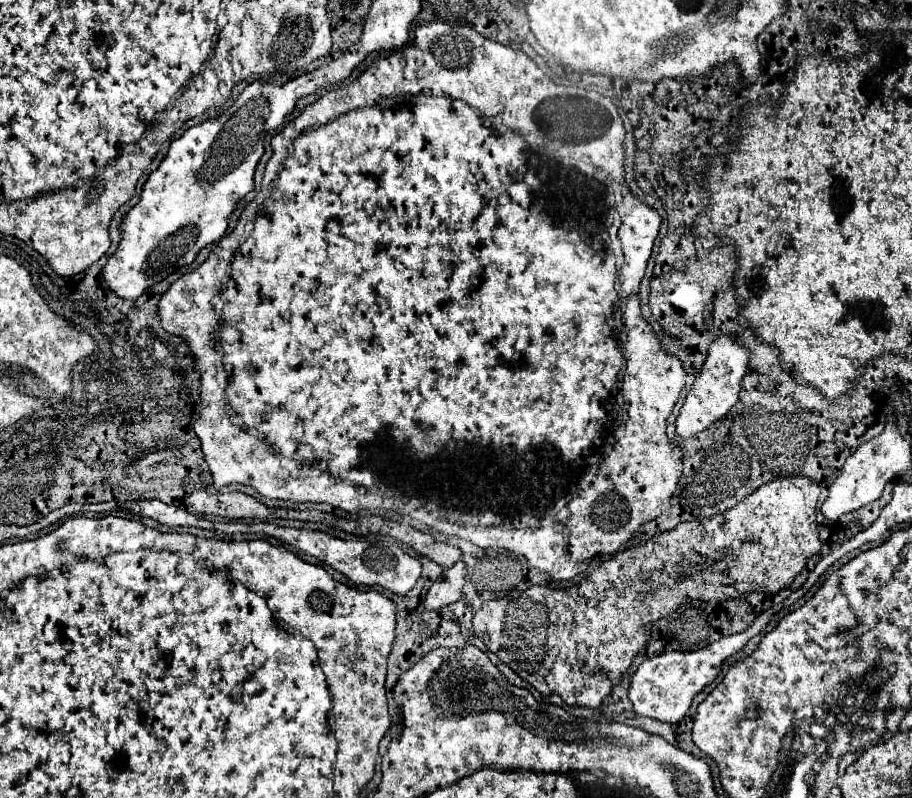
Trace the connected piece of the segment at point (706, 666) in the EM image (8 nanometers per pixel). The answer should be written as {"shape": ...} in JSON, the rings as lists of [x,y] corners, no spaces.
{"shape":[[[769,609],[765,611],[761,617],[755,619],[755,623],[751,627],[747,627],[743,633],[735,633],[735,635],[727,635],[727,637],[721,637],[717,643],[709,645],[709,647],[703,647],[699,651],[665,651],[661,655],[655,655],[655,657],[649,657],[645,659],[637,671],[633,673],[631,677],[631,685],[629,685],[629,699],[635,707],[635,711],[639,715],[645,715],[645,717],[651,717],[651,719],[659,719],[659,721],[665,721],[665,723],[675,723],[675,721],[681,721],[689,707],[691,707],[691,701],[693,697],[707,685],[715,679],[715,675],[719,673],[721,669],[721,663],[735,655],[737,651],[743,649],[743,645],[759,635],[759,631],[769,623],[771,615],[773,615],[775,609]]]}

